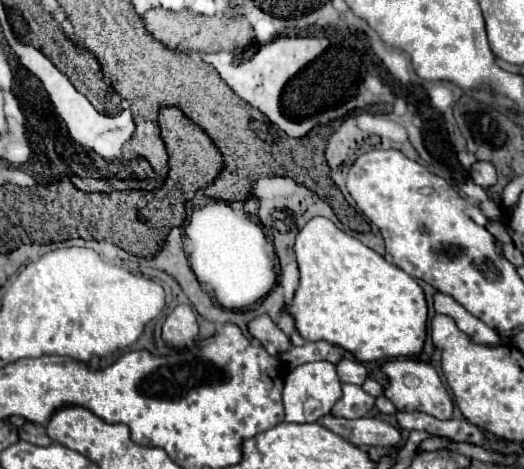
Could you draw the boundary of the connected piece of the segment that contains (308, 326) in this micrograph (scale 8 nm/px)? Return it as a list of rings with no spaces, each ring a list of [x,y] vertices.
[[[312,218],[296,236],[294,252],[300,266],[300,286],[290,302],[290,314],[304,340],[326,340],[342,346],[360,362],[416,356],[424,348],[428,304],[422,286],[390,260],[336,228],[328,218]]]

